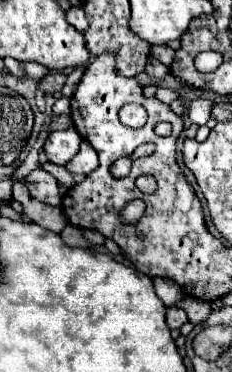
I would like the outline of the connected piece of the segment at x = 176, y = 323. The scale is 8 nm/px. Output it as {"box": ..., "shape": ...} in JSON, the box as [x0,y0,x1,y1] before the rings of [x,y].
{"box":[167,307,187,329],"shape":[[[169,307],[167,309],[167,325],[171,329],[179,329],[183,323],[187,323],[187,313],[181,307]]]}

